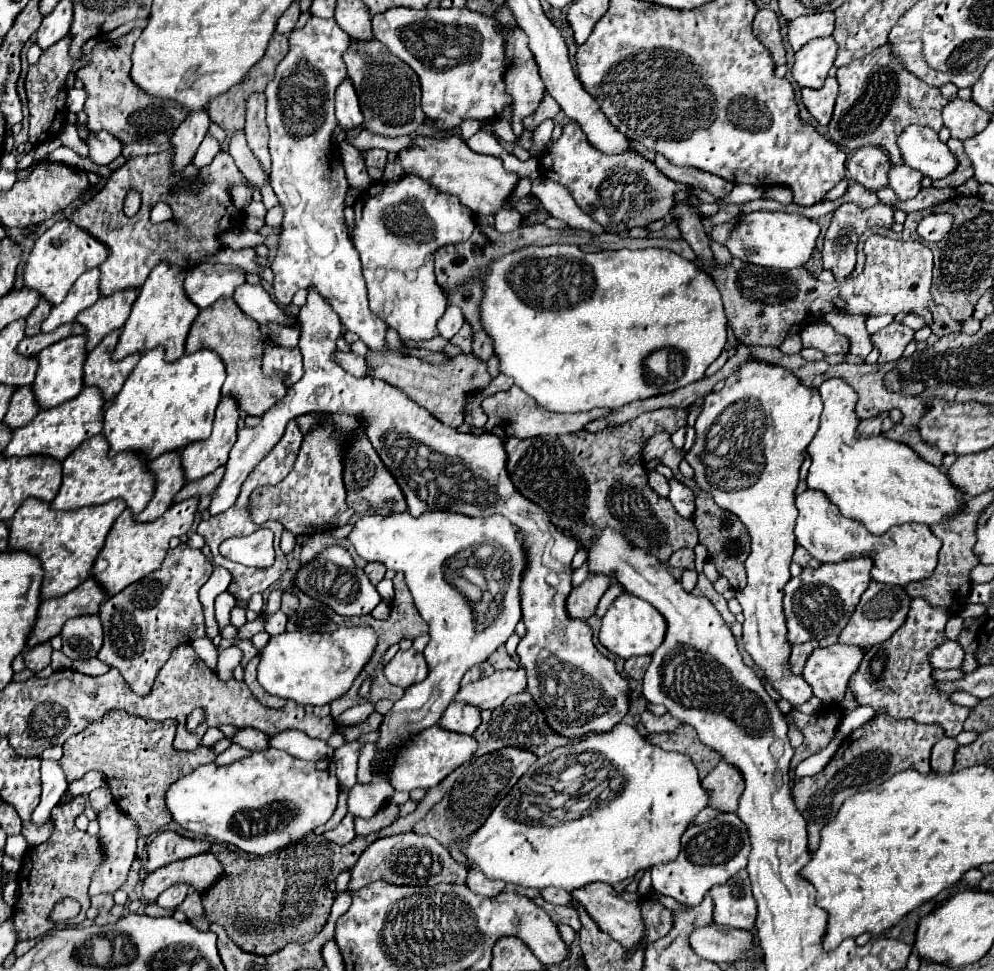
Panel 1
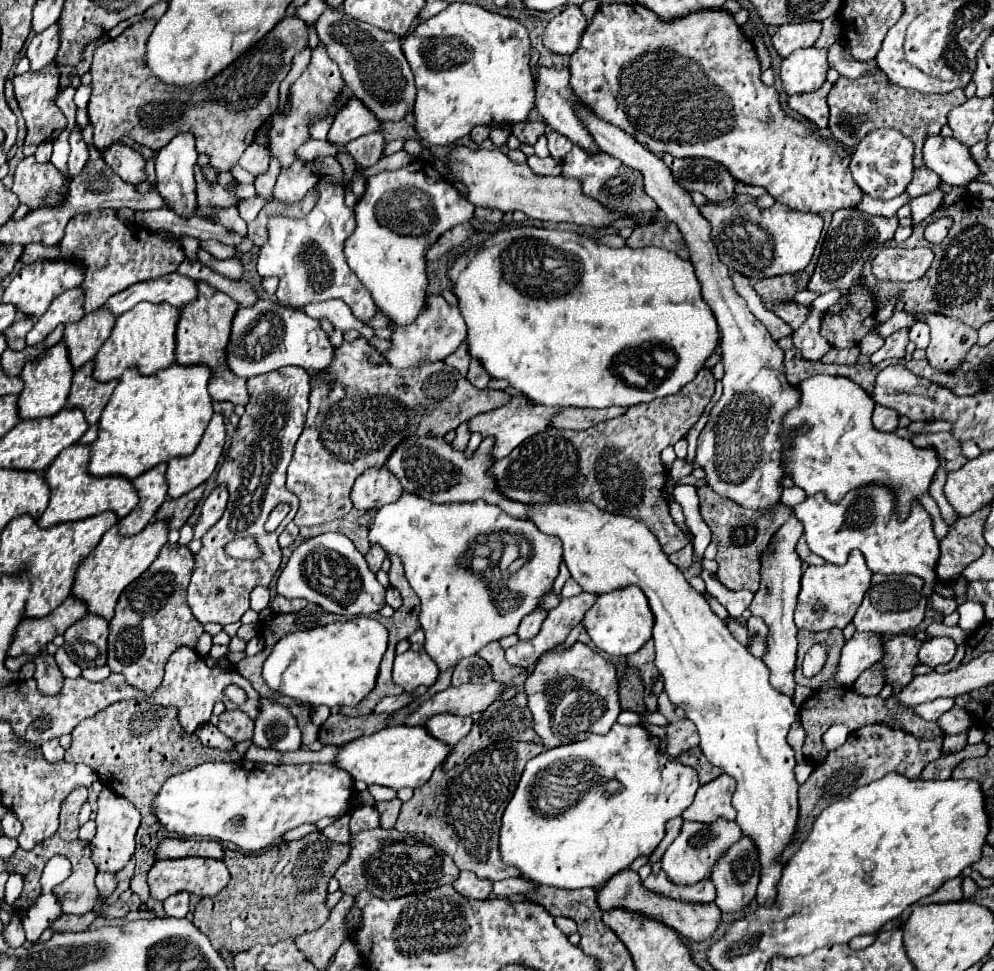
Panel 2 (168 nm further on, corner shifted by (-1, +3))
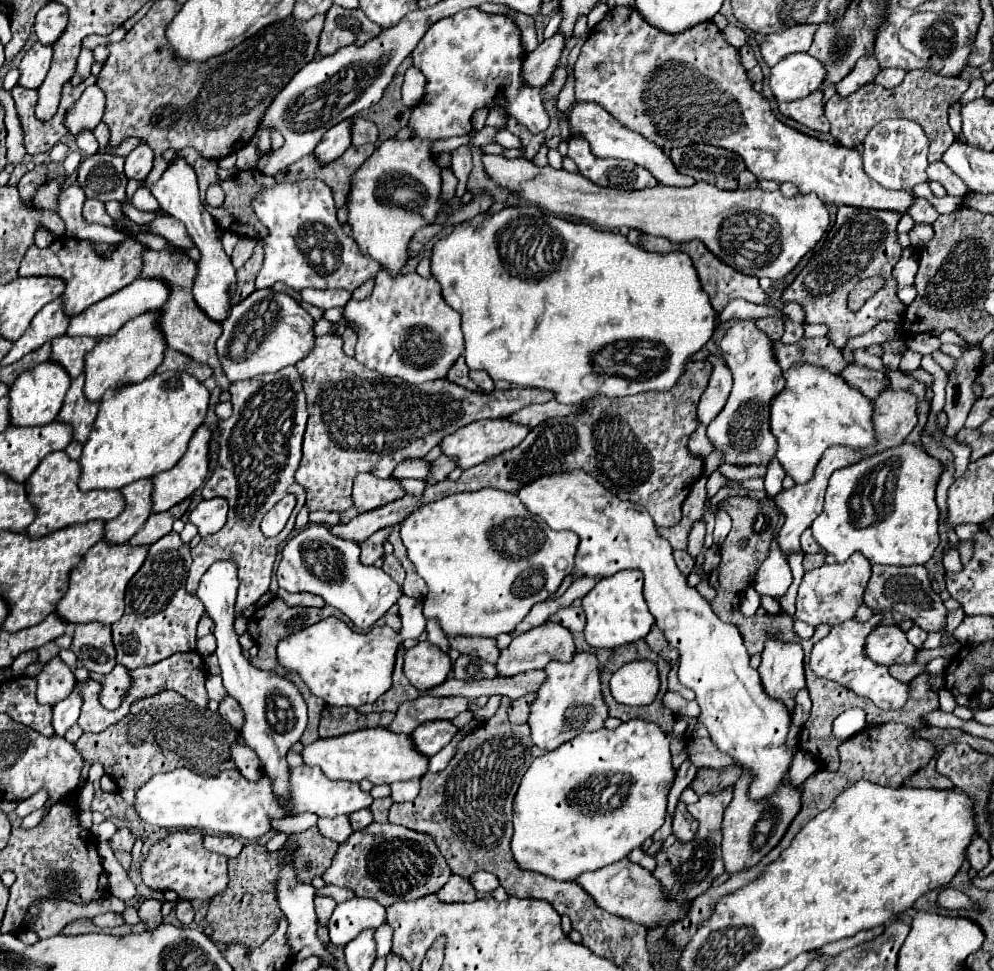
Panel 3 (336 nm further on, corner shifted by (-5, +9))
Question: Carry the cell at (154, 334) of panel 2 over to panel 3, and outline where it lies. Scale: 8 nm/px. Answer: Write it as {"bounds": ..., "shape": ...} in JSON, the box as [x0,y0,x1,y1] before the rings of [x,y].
{"bounds":[84,312,166,402],"shape":[[[146,312],[146,314],[140,314],[138,318],[132,318],[130,322],[126,322],[126,326],[122,326],[122,330],[118,330],[118,334],[102,338],[94,346],[94,350],[86,354],[84,396],[90,402],[98,402],[108,388],[116,390],[126,384],[138,384],[150,374],[154,374],[166,350],[166,342],[162,338],[162,332],[156,326],[156,318],[158,318],[156,312]]]}

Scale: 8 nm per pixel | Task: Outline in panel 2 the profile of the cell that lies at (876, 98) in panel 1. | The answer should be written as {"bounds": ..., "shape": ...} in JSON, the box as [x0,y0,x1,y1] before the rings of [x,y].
{"bounds":[828,70,966,168],"shape":[[[880,70],[872,74],[864,74],[860,78],[840,76],[828,94],[830,106],[830,122],[828,130],[834,140],[844,144],[846,148],[854,148],[860,144],[864,136],[878,128],[894,128],[902,132],[914,144],[914,168],[922,168],[922,144],[928,134],[940,134],[940,128],[946,124],[946,114],[966,102],[964,90],[952,90],[950,94],[922,94],[910,88],[894,86]]]}

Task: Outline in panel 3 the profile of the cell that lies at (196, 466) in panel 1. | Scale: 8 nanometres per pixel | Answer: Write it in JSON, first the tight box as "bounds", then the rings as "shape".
{"bounds":[152,426,210,514],"shape":[[[200,426],[194,432],[194,438],[190,438],[188,450],[180,462],[172,470],[152,478],[152,514],[166,512],[190,498],[204,484],[208,474],[208,440],[210,430]]]}

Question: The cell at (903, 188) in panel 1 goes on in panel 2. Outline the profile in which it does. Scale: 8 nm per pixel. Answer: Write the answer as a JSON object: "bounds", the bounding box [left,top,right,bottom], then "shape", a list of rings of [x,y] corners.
{"bounds":[906,168,940,198],"shape":[[[916,168],[914,176],[912,176],[912,182],[906,186],[906,194],[910,198],[916,198],[916,196],[922,196],[922,194],[928,194],[928,192],[936,190],[938,184],[940,184],[938,174],[934,174],[928,168]]]}

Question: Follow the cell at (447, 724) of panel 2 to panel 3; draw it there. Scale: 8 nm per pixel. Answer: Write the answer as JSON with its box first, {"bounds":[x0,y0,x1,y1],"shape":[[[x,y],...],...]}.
{"bounds":[412,720,458,758],"shape":[[[448,720],[438,722],[424,722],[420,724],[412,734],[412,742],[418,752],[426,754],[426,758],[432,758],[436,752],[440,752],[458,732],[458,728]]]}

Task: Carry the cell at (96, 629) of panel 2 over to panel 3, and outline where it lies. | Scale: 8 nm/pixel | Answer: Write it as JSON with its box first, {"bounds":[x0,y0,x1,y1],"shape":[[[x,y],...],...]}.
{"bounds":[72,622,116,674],"shape":[[[98,622],[76,626],[72,652],[78,656],[78,662],[84,668],[96,674],[108,674],[116,666],[110,626],[102,626]]]}

